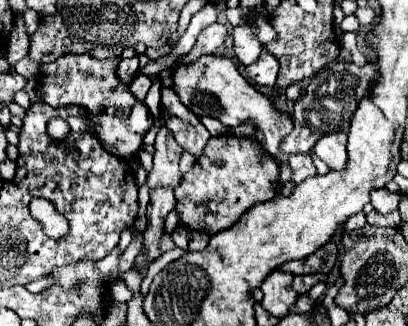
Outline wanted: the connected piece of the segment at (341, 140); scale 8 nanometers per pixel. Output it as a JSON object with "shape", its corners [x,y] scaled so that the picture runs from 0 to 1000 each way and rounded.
{"shape":[[[816,405],[782,423],[772,442],[772,472],[816,521],[836,521],[850,497],[850,411],[846,405]]]}

